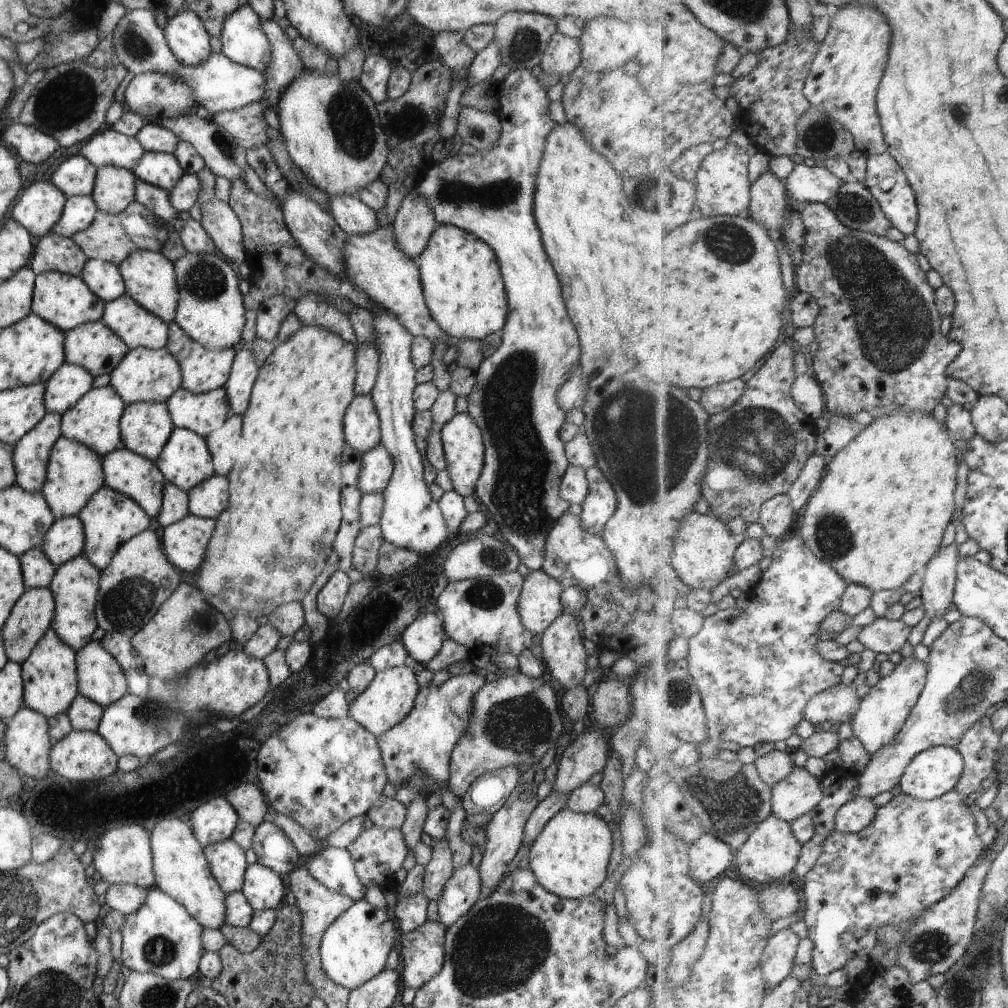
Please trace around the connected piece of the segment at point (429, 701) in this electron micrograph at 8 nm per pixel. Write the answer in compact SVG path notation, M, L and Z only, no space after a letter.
M471 671L462 675L450 675L447 680L434 687L419 687L407 716L382 735L376 736L386 780L393 784L396 790L403 786L415 771L427 773L442 788L448 788L448 762L452 748L470 720L472 696L484 684L484 677Z

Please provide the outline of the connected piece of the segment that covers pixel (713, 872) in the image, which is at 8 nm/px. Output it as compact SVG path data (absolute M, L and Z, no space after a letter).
M705 833L690 846L690 875L701 885L711 888L735 865L736 854L719 837Z

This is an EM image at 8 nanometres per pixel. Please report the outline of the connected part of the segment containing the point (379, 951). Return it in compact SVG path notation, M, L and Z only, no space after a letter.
M364 899L353 901L322 934L318 949L323 972L329 980L349 990L361 986L384 969L396 928L386 908L375 908Z

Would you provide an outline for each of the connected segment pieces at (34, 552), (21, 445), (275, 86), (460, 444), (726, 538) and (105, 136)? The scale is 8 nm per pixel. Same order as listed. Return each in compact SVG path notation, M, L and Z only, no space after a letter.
M31 547L18 557L20 560L22 583L24 588L48 588L51 577L56 568L43 554L40 547Z
M45 413L43 418L14 445L12 461L15 471L14 483L27 492L39 491L45 480L48 456L53 443L60 437L60 415Z
M275 19L261 22L262 31L270 44L271 56L267 68L262 72L266 85L258 103L261 105L266 124L278 130L279 121L276 111L278 98L290 82L304 70L304 64Z
M455 413L440 427L440 439L444 450L445 470L450 476L452 490L459 496L473 496L476 480L483 468L484 446L481 431L473 419L465 413Z
M696 512L688 514L682 522L671 561L674 573L692 589L715 590L720 582L725 582L731 576L731 568L735 566L734 556L740 542L741 540L728 530L725 522Z
M103 128L95 133L95 136L83 144L79 154L96 167L113 165L131 171L143 154L144 150L135 137Z

